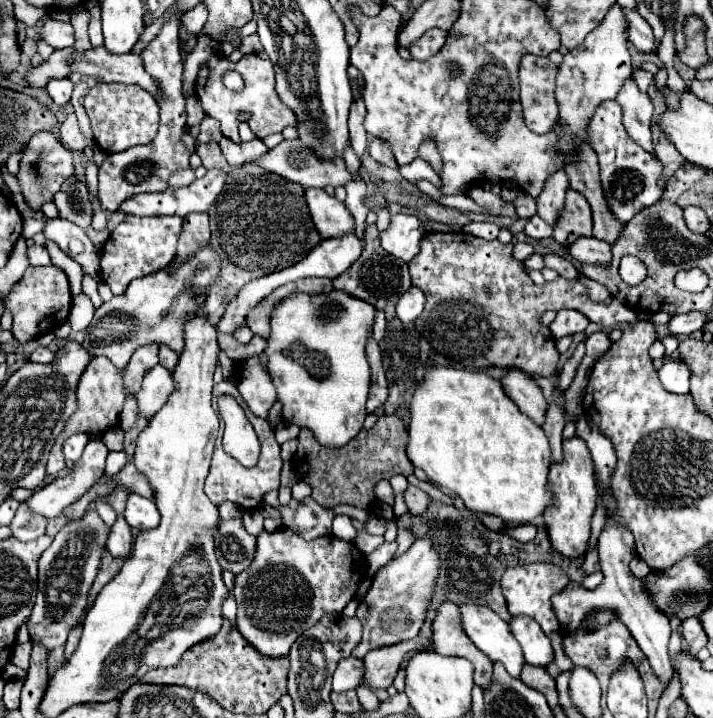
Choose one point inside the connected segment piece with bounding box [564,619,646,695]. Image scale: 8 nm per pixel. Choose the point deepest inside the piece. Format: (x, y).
(602, 651)

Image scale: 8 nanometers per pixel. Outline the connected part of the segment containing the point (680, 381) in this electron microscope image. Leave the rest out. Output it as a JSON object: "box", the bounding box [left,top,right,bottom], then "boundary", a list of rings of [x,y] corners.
{"box":[658,361,690,393],"boundary":[[[668,361],[658,369],[658,377],[666,391],[670,393],[688,393],[690,369],[682,361]]]}

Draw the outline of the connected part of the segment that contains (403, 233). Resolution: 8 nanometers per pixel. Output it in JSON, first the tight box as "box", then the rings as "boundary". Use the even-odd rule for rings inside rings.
{"box":[380,213,424,263],"boundary":[[[398,213],[390,217],[390,227],[380,233],[380,243],[384,251],[408,263],[420,251],[422,237],[424,231],[420,229],[420,221],[414,215]]]}

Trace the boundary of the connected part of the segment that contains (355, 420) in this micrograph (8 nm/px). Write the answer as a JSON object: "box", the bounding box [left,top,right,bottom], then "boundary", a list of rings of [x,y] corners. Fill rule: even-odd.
{"box":[264,289,376,447],"boundary":[[[336,289],[316,295],[292,293],[272,309],[270,337],[264,353],[268,355],[268,371],[272,375],[278,401],[282,403],[282,417],[288,423],[310,429],[324,447],[344,447],[364,425],[364,405],[370,389],[366,345],[374,327],[374,315],[376,307]]]}

